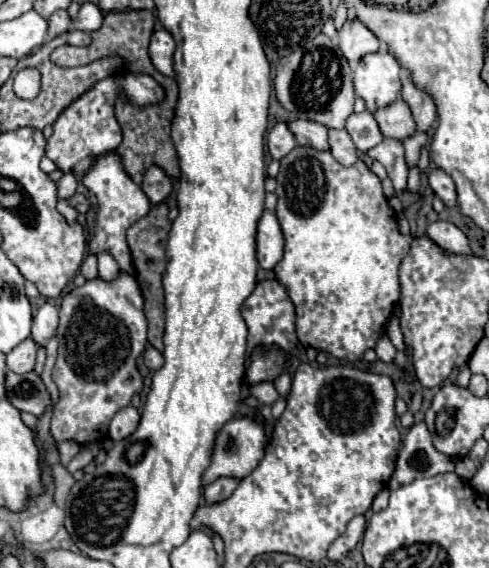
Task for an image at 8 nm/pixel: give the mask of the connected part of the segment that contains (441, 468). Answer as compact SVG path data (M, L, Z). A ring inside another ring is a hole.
M417 422L411 426L409 434L403 440L395 472L389 480L389 488L397 490L399 486L411 484L417 478L429 478L453 470L453 460L433 448L425 422Z

